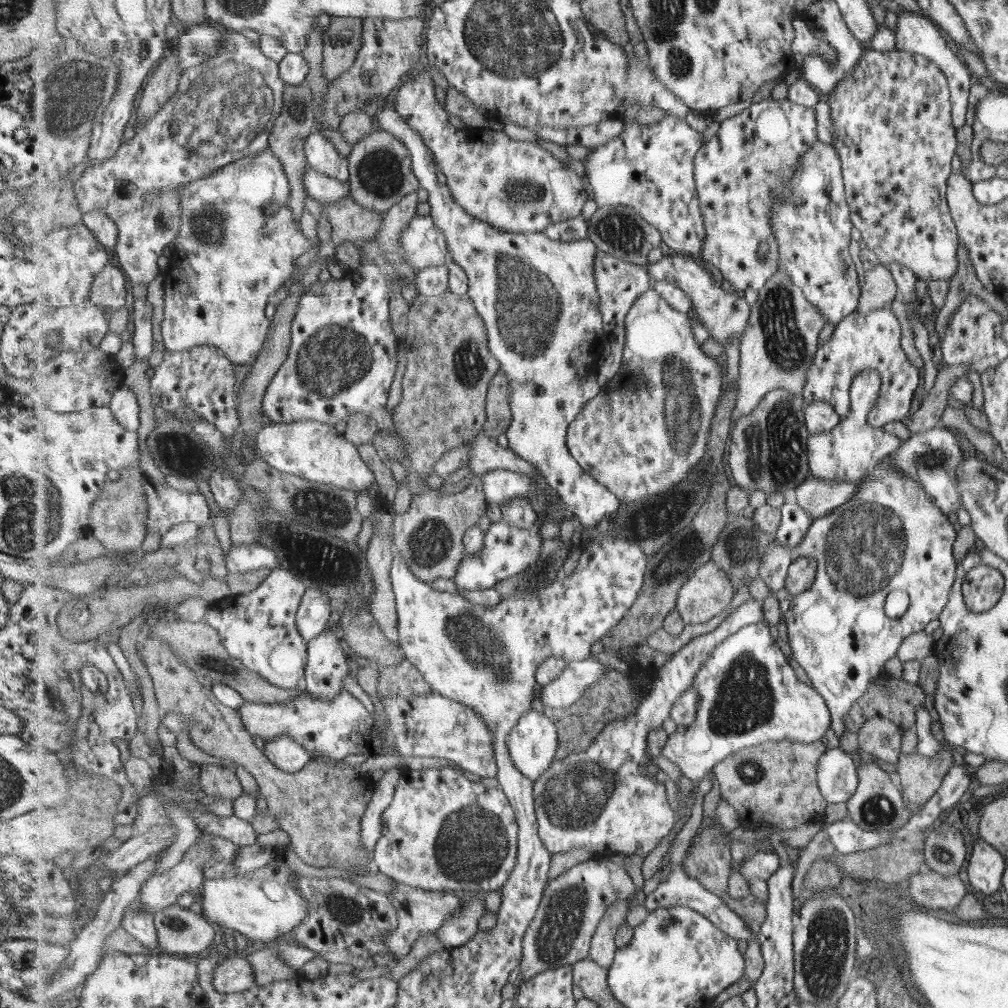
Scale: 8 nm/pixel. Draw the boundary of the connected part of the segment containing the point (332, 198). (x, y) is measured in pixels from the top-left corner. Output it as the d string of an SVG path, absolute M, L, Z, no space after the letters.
M308 166L306 175L306 188L308 195L317 199L323 205L335 204L339 200L352 195L351 186L343 180L334 180L323 176Z

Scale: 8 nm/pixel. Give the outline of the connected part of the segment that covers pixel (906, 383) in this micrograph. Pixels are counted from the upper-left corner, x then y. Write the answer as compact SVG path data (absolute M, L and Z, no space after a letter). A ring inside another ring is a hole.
M889 307L867 314L861 314L857 310L835 326L830 339L820 344L815 362L809 370L808 384L803 395L807 404L816 401L831 403L839 416L846 419L851 412L852 382L865 369L877 369L880 378L879 398L869 412L868 423L875 428L881 428L887 422L904 419L909 412L913 392L919 386L919 370L905 358L903 350L899 348L899 322L891 314Z

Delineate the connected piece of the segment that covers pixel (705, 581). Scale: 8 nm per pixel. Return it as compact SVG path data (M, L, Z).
M711 560L687 579L681 588L676 609L684 624L706 623L729 608L736 592L727 571Z

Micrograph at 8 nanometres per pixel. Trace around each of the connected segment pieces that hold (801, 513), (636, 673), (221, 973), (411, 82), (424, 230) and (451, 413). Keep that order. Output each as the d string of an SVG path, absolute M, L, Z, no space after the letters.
M785 502L781 506L781 512L781 525L774 534L775 538L785 546L799 546L807 537L807 531L811 528L814 518L798 502Z
M637 659L628 664L628 672L620 673L616 670L608 670L599 680L593 682L587 690L583 690L583 696L567 706L567 708L540 708L544 716L549 720L553 719L558 725L559 741L558 756L567 756L569 753L578 753L589 750L597 738L604 734L613 722L626 722L635 718L639 712L639 706L643 701L639 701L639 694L647 695L652 686L659 678L659 669L655 666L641 666Z
M234 956L216 962L213 980L215 990L221 993L238 993L257 985L251 962Z
M417 69L405 79L403 86L396 92L395 110L409 127L420 133L427 149L434 155L438 170L447 178L450 194L475 218L488 222L503 232L538 233L555 223L582 214L588 194L586 184L577 172L568 170L555 154L545 150L541 144L519 142L519 138L511 138L511 134L498 133L491 128L453 126L449 114L437 102L435 85L429 71L421 72Z
M431 214L409 221L403 229L402 250L404 262L419 269L445 265L449 255L446 235Z
M447 293L444 296L418 296L410 310L409 339L405 347L406 370L402 379L402 399L394 407L393 423L399 435L407 439L411 465L407 470L412 498L425 494L430 488L421 480L431 475L439 459L455 447L467 444L484 432L488 414L488 390L494 376L501 370L499 359L490 348L486 322L476 310L469 294Z

